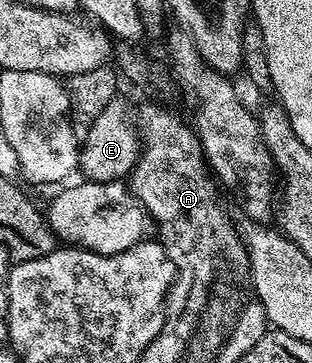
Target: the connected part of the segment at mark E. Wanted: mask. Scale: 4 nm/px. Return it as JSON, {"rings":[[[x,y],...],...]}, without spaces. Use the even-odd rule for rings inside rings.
{"rings":[[[114,95],[111,103],[103,107],[99,115],[84,130],[83,140],[79,145],[79,173],[84,180],[111,183],[125,181],[137,160],[141,158],[143,137],[139,132],[135,113],[129,110],[129,105],[120,95]]]}

